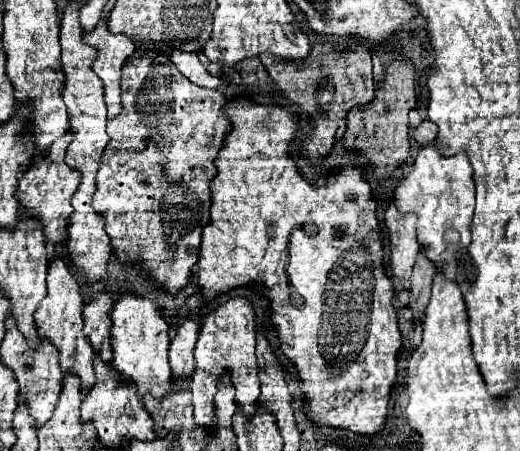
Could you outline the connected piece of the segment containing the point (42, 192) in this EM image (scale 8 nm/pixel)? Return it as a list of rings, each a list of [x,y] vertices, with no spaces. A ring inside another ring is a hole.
[[[68,130],[62,138],[58,138],[56,142],[52,142],[52,146],[48,148],[48,152],[42,158],[36,158],[22,174],[20,174],[20,186],[16,190],[16,196],[20,200],[20,204],[24,208],[30,208],[32,214],[36,214],[42,224],[44,224],[44,234],[46,240],[58,244],[66,238],[66,222],[72,214],[72,194],[76,192],[78,184],[80,184],[80,172],[72,170],[66,162],[64,162],[64,152],[68,148],[68,142],[72,140],[72,130]]]

